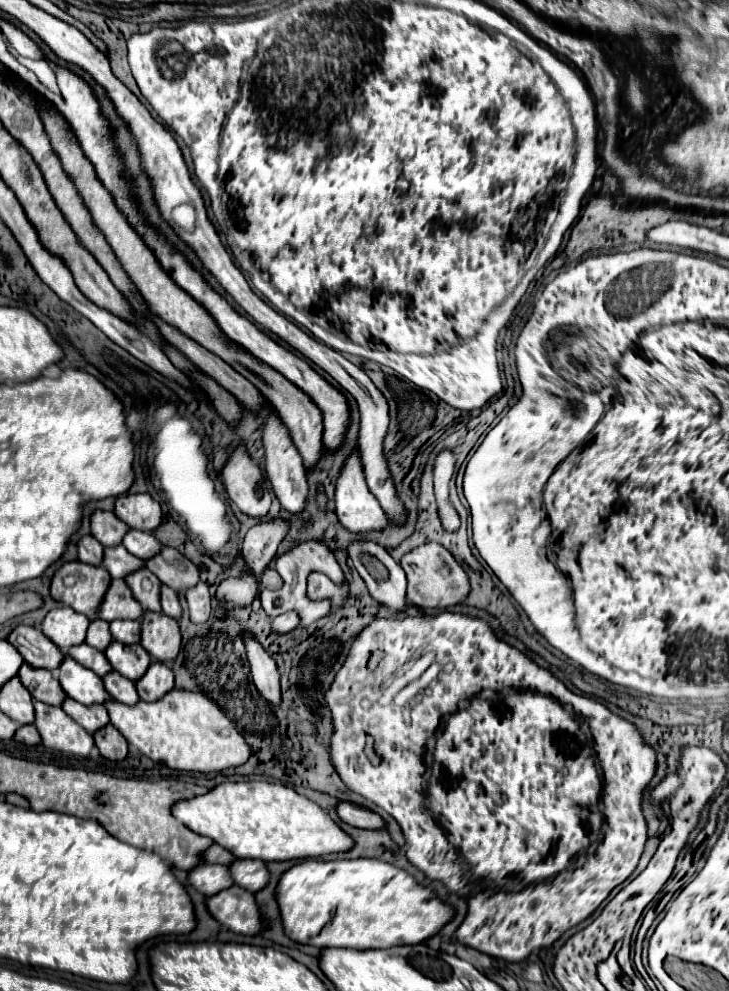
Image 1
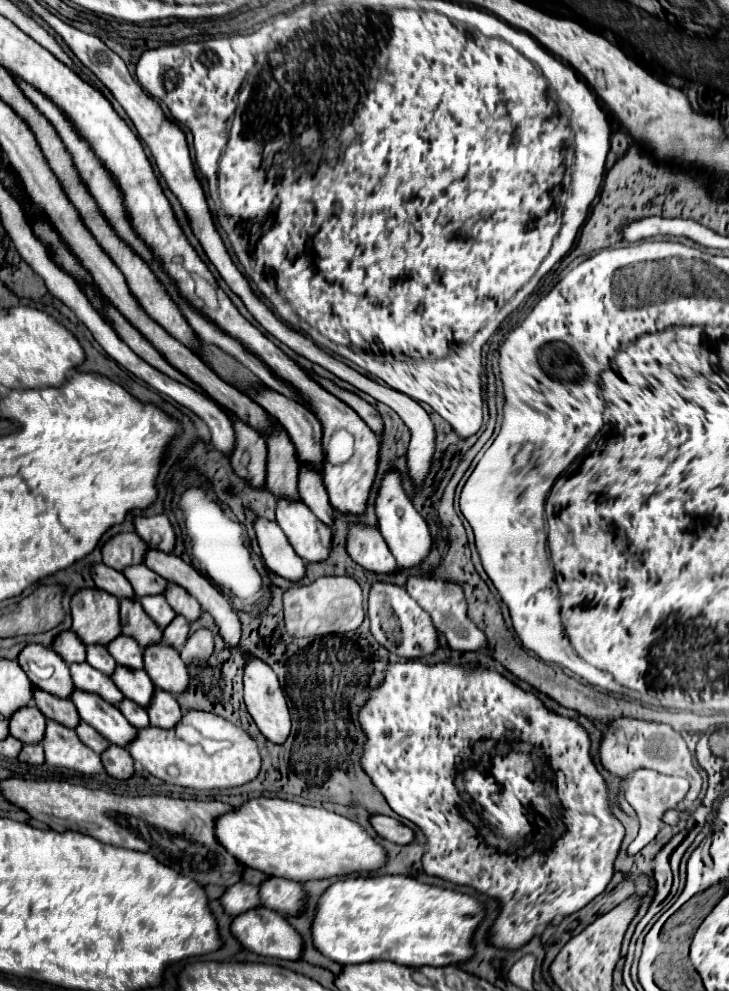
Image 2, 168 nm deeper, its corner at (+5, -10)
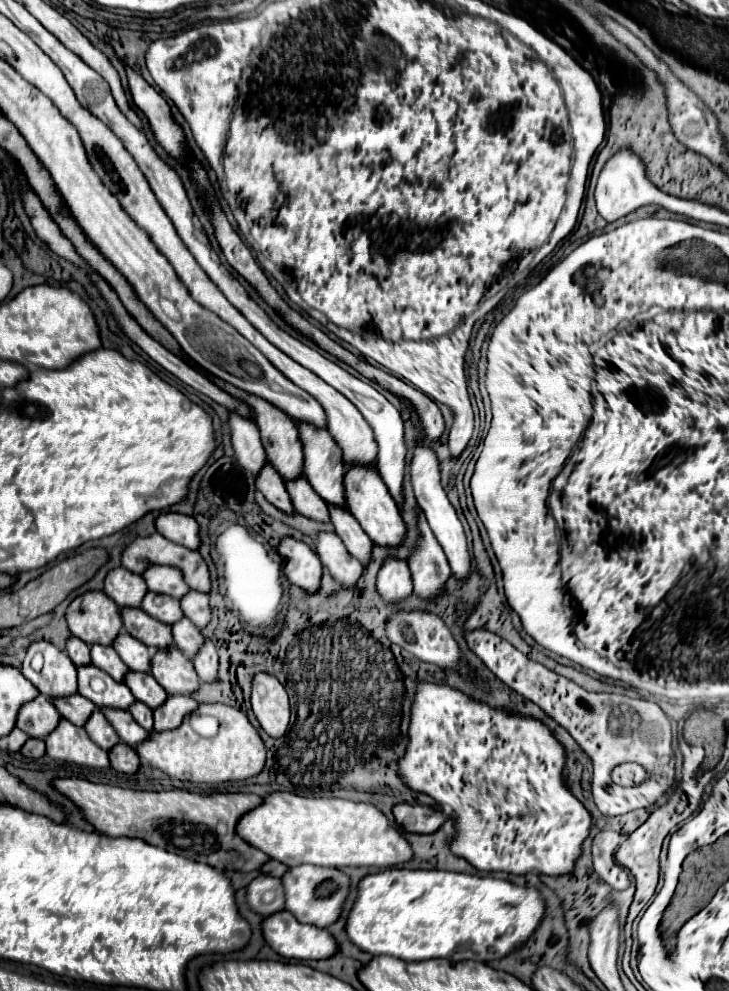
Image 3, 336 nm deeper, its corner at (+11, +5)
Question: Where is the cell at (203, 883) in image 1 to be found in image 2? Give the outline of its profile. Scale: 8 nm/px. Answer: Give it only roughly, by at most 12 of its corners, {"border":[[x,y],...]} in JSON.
{"border":[[230,886],[222,900],[226,914],[240,916],[262,906],[258,888]]}

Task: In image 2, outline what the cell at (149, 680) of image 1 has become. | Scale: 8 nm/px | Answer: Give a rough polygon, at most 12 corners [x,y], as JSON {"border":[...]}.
{"border":[[156,692],[148,706],[152,726],[176,728],[184,712],[174,696]]}

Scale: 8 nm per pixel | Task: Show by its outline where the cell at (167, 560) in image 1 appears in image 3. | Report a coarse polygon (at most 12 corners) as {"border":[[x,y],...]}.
{"border":[[190,589],[180,599],[184,615],[202,629],[210,621],[208,595]]}

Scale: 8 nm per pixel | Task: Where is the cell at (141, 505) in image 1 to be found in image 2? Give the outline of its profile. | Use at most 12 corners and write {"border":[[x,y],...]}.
{"border":[[164,514],[136,518],[154,550],[172,554],[176,532]]}

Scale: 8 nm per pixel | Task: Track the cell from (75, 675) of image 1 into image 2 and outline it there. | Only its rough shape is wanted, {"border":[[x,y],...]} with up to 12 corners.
{"border":[[76,690],[80,718],[126,748],[138,730],[100,696]]}

